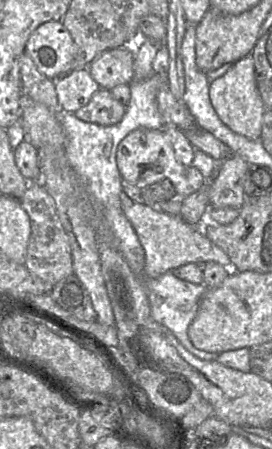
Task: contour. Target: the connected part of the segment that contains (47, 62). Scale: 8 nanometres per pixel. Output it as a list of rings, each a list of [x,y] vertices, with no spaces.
[[[48,21],[31,33],[25,52],[39,72],[56,80],[69,71],[75,57],[75,43],[61,21]]]

